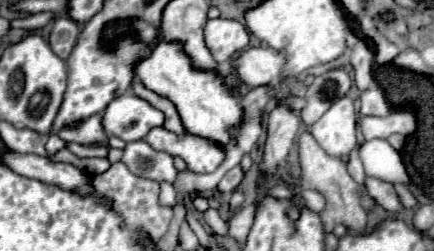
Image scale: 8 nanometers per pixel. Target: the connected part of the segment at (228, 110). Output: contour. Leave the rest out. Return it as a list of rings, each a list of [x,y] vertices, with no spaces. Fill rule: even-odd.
[[[162,40],[152,50],[152,56],[136,66],[136,76],[144,82],[146,88],[174,102],[190,134],[206,136],[208,140],[226,146],[230,140],[228,128],[230,126],[238,128],[242,122],[242,106],[240,106],[240,94],[236,84],[238,76],[234,76],[234,72],[226,78],[216,72],[198,72],[190,64],[190,58],[182,52],[180,44],[168,44],[166,40]]]

